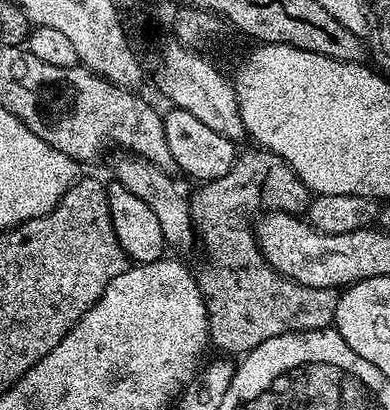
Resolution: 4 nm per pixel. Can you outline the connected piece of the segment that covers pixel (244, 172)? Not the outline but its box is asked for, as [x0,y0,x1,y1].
[189,148,339,356]

